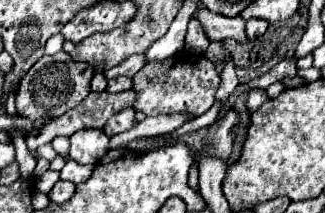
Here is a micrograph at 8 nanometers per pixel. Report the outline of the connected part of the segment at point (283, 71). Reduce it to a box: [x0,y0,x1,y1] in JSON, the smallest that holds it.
[248,56,297,89]

